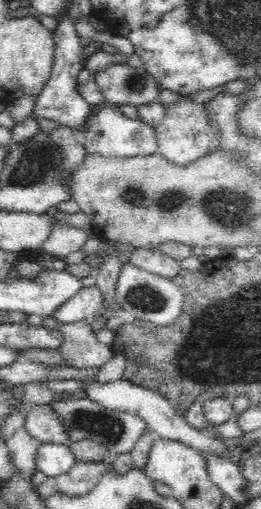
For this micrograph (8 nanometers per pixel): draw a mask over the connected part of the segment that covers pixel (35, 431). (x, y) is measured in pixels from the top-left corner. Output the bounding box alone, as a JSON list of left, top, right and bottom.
[24,405,68,444]

